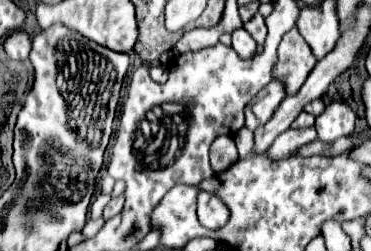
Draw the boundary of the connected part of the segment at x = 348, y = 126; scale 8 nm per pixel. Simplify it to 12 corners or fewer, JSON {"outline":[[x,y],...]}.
{"outline":[[331,102],[317,116],[319,140],[333,142],[353,134],[355,114]]}

